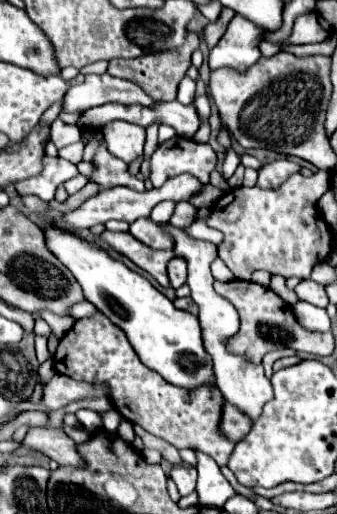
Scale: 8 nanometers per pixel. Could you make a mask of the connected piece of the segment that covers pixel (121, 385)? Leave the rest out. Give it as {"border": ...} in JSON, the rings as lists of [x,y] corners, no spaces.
{"border":[[[96,312],[78,320],[58,344],[54,354],[54,370],[72,380],[88,384],[104,384],[114,408],[128,420],[140,424],[154,436],[164,438],[176,448],[200,450],[216,460],[218,466],[226,466],[234,444],[220,434],[220,410],[224,396],[216,384],[204,384],[194,390],[178,388],[166,382],[158,372],[146,368],[128,338],[116,328],[104,314]]]}

